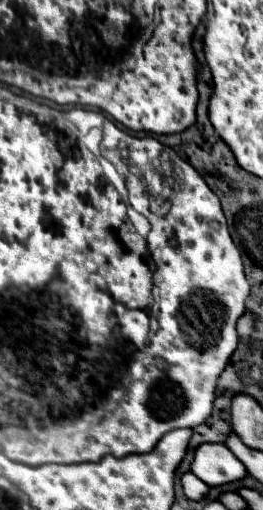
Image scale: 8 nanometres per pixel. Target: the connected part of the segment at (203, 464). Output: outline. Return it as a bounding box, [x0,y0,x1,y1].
[191,443,247,485]

